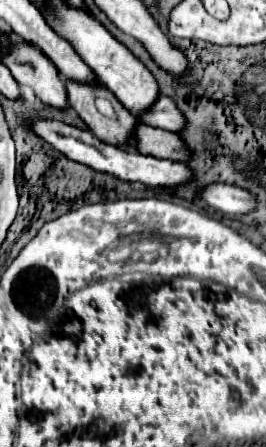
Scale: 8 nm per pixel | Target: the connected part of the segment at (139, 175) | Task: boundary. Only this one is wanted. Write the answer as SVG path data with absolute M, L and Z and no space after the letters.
M34 120L32 130L44 138L48 144L52 144L56 150L60 150L62 154L66 154L70 160L80 162L84 166L90 166L98 172L108 172L114 174L120 180L126 182L140 182L144 186L160 186L160 188L176 188L176 186L184 186L186 182L192 180L192 170L180 162L172 162L172 160L158 160L154 156L144 156L138 154L132 148L120 150L116 146L104 144L100 142L90 130L80 130L74 126L68 126L64 122L58 120Z

